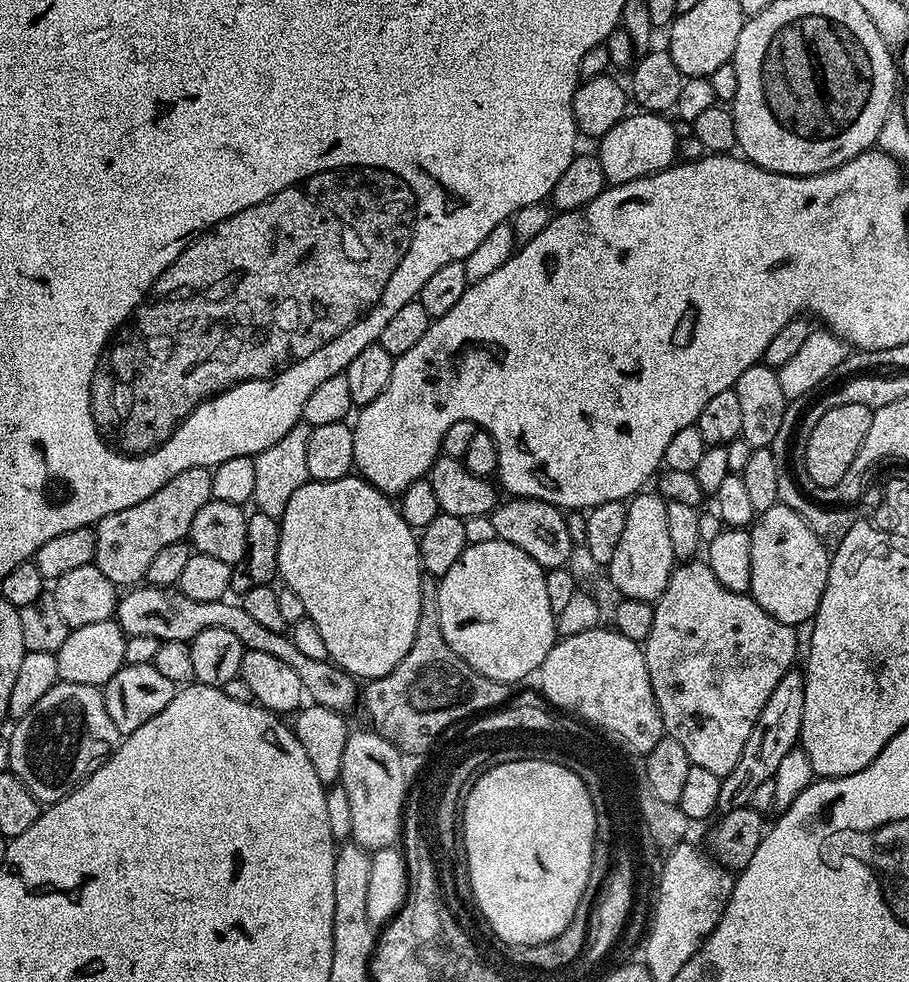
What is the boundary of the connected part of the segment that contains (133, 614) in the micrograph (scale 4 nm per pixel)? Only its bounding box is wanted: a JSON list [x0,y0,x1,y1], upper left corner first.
[115,583,358,714]

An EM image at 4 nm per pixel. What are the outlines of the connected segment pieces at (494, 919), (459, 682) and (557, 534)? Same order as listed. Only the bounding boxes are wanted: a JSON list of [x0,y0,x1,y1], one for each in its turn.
[[462,761,598,944],[362,579,509,747],[490,498,574,570]]

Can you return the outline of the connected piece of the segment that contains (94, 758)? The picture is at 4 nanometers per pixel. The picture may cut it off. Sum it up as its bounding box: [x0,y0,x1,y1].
[7,684,122,805]

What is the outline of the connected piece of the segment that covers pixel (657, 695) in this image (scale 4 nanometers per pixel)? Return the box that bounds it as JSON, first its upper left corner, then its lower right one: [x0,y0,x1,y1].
[642,558,797,777]

